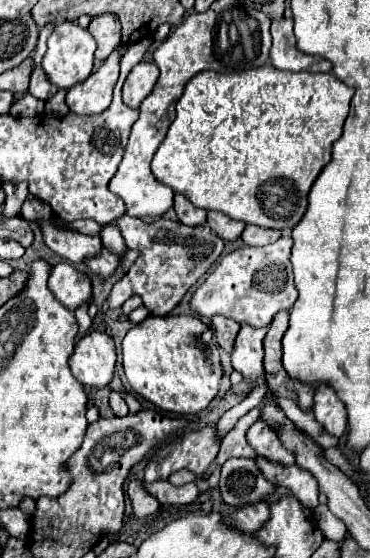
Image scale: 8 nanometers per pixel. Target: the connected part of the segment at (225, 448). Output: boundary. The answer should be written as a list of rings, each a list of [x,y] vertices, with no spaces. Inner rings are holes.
[[[252,409],[252,411],[248,411],[248,413],[236,423],[236,427],[222,439],[220,450],[214,463],[212,463],[208,468],[208,471],[203,475],[204,480],[208,479],[216,468],[221,467],[223,463],[230,458],[256,458],[254,449],[250,449],[250,445],[246,443],[244,435],[246,435],[246,431],[250,429],[250,425],[252,425],[254,421],[258,421],[258,417],[260,417],[260,409]]]

